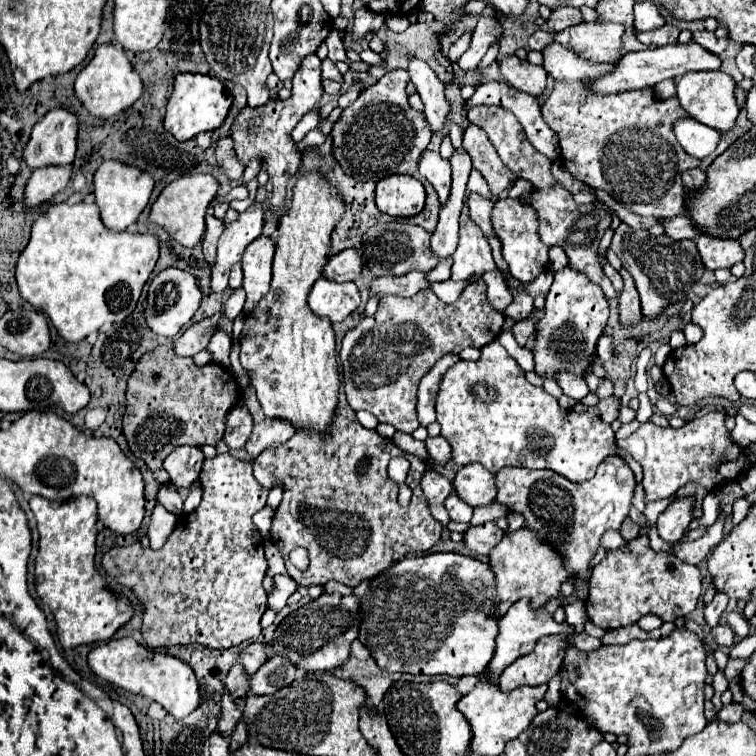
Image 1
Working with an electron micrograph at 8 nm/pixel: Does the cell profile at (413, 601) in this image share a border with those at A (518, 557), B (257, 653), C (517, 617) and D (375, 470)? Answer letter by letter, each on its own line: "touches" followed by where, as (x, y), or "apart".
A: touches (495, 591)
B: apart
C: touches (493, 651)
D: touches (396, 561)

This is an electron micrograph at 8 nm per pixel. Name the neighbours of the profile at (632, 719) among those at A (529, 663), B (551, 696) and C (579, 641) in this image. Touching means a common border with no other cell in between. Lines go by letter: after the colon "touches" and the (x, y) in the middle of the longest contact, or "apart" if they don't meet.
A: touches (562, 658)
B: touches (560, 686)
C: touches (584, 649)

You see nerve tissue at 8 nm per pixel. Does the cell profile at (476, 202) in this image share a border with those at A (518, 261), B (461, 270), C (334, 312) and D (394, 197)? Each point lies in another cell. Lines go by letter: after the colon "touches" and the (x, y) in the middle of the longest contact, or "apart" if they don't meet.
A: touches (498, 239)
B: touches (484, 235)
C: apart
D: apart

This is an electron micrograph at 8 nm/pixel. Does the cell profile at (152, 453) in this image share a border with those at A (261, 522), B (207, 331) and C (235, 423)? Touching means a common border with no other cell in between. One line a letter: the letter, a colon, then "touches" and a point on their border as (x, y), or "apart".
A: apart
B: touches (178, 354)
C: touches (227, 413)

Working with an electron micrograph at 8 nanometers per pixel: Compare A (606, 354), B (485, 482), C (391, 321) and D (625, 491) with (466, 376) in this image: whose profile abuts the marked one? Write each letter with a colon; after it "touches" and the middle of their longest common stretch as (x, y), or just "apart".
A: apart
B: touches (478, 463)
C: touches (489, 343)
D: touches (556, 471)

